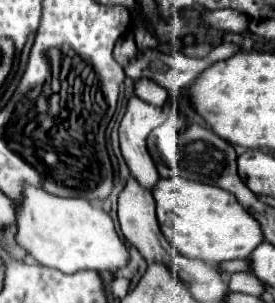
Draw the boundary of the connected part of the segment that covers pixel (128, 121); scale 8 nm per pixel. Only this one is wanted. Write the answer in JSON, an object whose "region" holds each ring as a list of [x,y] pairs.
{"region":[[[133,96],[127,104],[127,112],[119,126],[119,144],[121,154],[129,166],[131,176],[149,192],[153,192],[159,182],[159,172],[155,172],[155,162],[151,160],[145,140],[149,132],[159,126],[163,114],[159,108],[145,104],[137,96]]]}

